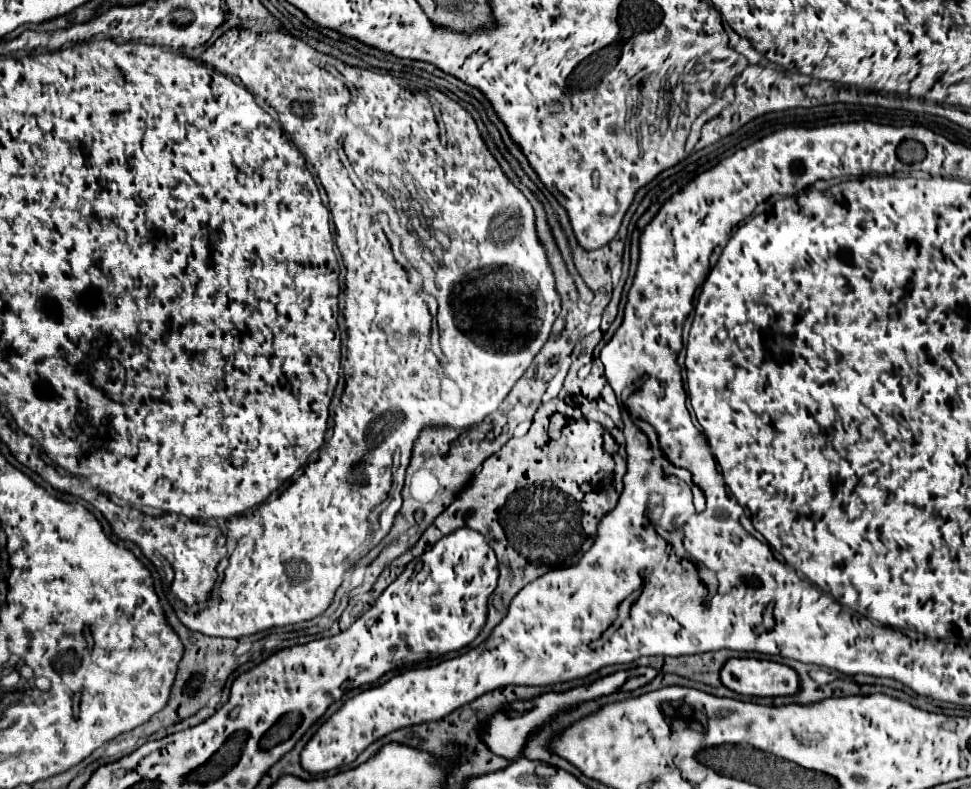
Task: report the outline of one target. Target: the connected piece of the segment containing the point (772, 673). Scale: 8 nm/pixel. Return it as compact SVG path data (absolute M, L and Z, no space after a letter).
M730 659L722 667L720 681L734 693L750 697L792 695L800 687L794 669L766 659Z

